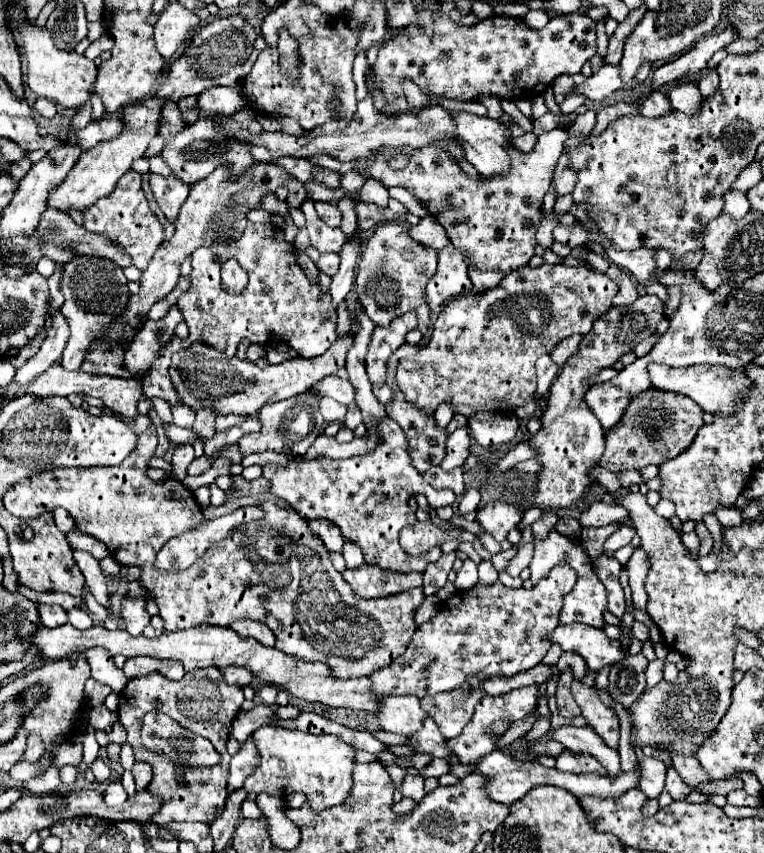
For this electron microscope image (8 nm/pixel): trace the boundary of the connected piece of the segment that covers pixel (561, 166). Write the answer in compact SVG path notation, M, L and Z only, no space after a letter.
M566 154L560 156L558 160L558 166L556 166L556 172L554 172L554 182L552 182L554 190L558 196L564 196L564 194L570 194L574 190L574 172L568 168L568 162L566 162Z

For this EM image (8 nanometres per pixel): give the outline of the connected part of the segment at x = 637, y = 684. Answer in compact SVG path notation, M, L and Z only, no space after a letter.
M638 654L638 656L626 656L626 662L618 662L618 666L610 668L608 692L624 708L630 708L644 692L646 666L648 666L646 656Z

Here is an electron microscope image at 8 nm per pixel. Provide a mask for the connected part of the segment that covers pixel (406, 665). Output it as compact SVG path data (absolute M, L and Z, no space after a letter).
M568 562L554 566L550 574L530 590L526 588L514 590L514 588L506 588L502 582L484 584L478 580L470 590L456 592L450 600L446 600L444 606L438 610L438 614L430 622L418 628L404 654L400 654L388 666L378 668L374 674L368 676L372 680L372 692L374 694L414 694L418 698L424 698L440 692L452 692L476 676L480 682L486 682L496 676L510 678L514 674L534 668L536 664L542 662L542 658L552 646L548 634L554 632L554 628L558 626L562 596L568 594L574 588L574 584L576 584L576 572L570 568Z

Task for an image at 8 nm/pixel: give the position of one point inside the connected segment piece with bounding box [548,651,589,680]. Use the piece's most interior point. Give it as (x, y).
(568, 659)

